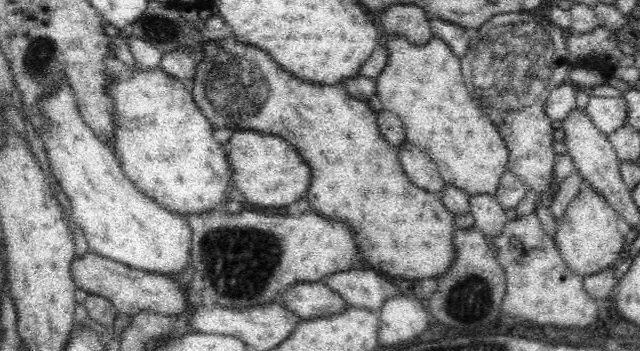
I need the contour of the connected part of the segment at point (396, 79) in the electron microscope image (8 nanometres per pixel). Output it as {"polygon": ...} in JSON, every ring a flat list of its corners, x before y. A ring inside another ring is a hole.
{"polygon":[[431,17,432,38,423,45,412,44,399,34,387,34,384,47,388,56,386,66,374,78,376,95,383,109,390,110,401,118,402,128,408,142,421,146,426,154,436,164,439,173,447,184,462,189,469,195,492,194,498,188,500,176,507,171,508,149,502,135,492,124,488,115,469,96,461,74,461,60,465,50,468,50,471,31,459,24]]}

